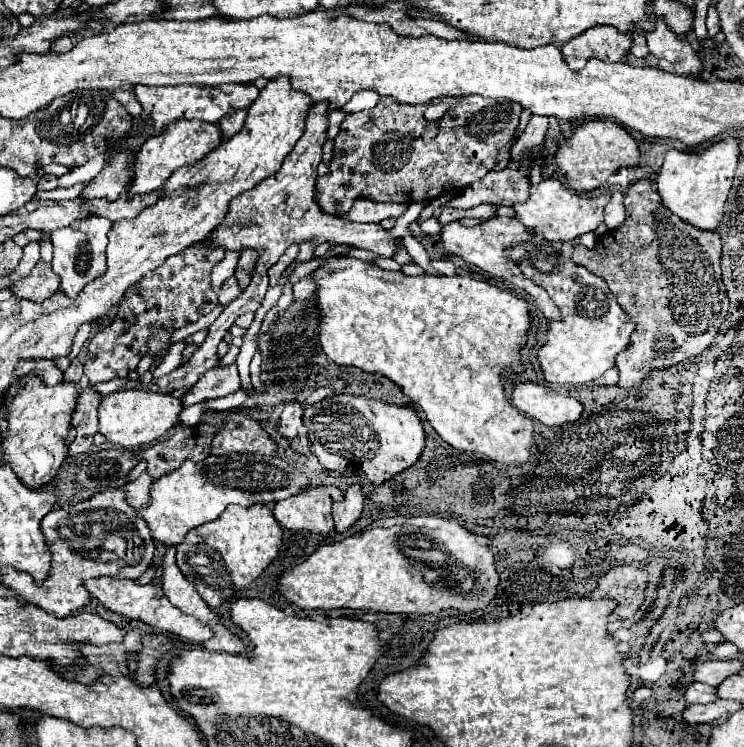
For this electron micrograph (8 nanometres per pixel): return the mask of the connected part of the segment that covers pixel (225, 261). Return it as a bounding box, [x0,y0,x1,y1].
[210,250,240,294]

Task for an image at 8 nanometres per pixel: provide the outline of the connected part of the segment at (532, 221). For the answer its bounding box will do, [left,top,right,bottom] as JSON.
[514,178,610,242]

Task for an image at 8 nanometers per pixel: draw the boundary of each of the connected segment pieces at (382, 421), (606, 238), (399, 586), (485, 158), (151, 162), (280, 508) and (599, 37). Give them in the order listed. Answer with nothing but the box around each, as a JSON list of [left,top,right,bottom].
[[302,394,424,486],[584,178,722,324],[278,518,498,614],[316,96,522,214],[126,120,220,198],[276,486,342,536],[560,26,632,70]]

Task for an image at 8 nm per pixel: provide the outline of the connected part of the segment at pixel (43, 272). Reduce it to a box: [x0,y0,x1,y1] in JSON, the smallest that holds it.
[14,260,60,302]

